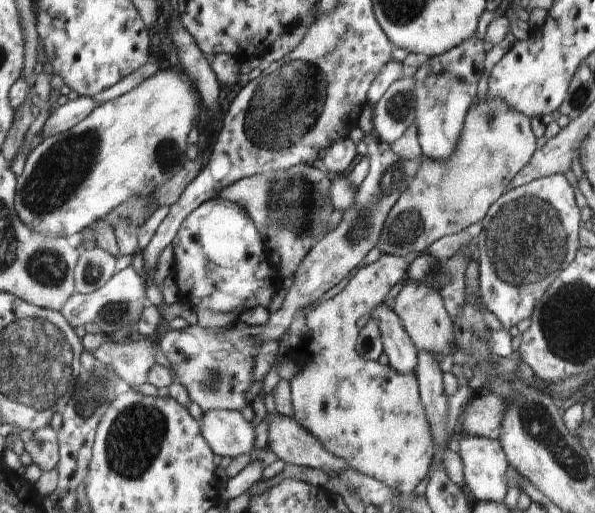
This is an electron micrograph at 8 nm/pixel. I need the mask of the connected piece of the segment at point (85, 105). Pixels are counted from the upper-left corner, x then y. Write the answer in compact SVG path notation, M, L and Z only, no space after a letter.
M79 95L63 106L52 107L52 112L42 127L44 138L73 128L99 105L93 97Z

